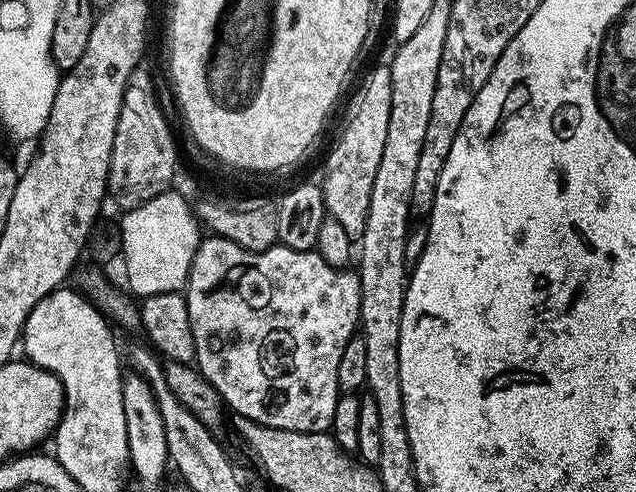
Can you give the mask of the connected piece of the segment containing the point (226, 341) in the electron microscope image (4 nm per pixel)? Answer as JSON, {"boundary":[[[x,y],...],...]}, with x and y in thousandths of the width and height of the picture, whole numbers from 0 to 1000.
{"boundary":[[[336,478],[314,488],[313,506],[300,537],[300,553],[294,557],[291,573],[291,602],[294,630],[297,632],[297,657],[303,673],[303,697],[307,699],[307,732],[319,768],[335,785],[346,807],[351,809],[355,829],[371,831],[368,837],[377,848],[390,848],[417,868],[436,868],[448,876],[473,876],[475,880],[511,880],[520,870],[524,835],[530,827],[533,809],[533,780],[530,778],[530,746],[536,742],[536,713],[547,709],[564,669],[564,626],[568,624],[568,583],[564,581],[563,553],[546,543],[513,539],[500,510],[481,514],[480,510],[461,510],[447,498],[432,496],[428,506],[418,506],[409,514],[385,510],[373,494],[355,490],[352,482]]]}

